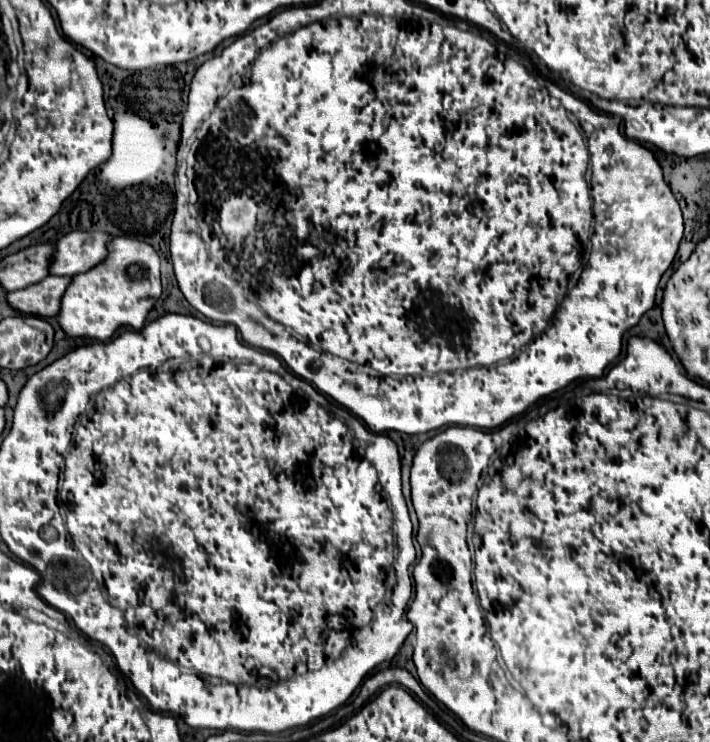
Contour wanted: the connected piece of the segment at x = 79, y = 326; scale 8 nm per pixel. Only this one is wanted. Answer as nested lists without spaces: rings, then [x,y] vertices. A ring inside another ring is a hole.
[[[117,236],[107,244],[107,252],[109,254],[101,264],[89,272],[73,276],[61,298],[57,322],[67,338],[93,338],[107,342],[121,326],[141,330],[147,314],[153,310],[157,298],[162,294],[159,276],[161,260],[153,246],[141,240]]]

